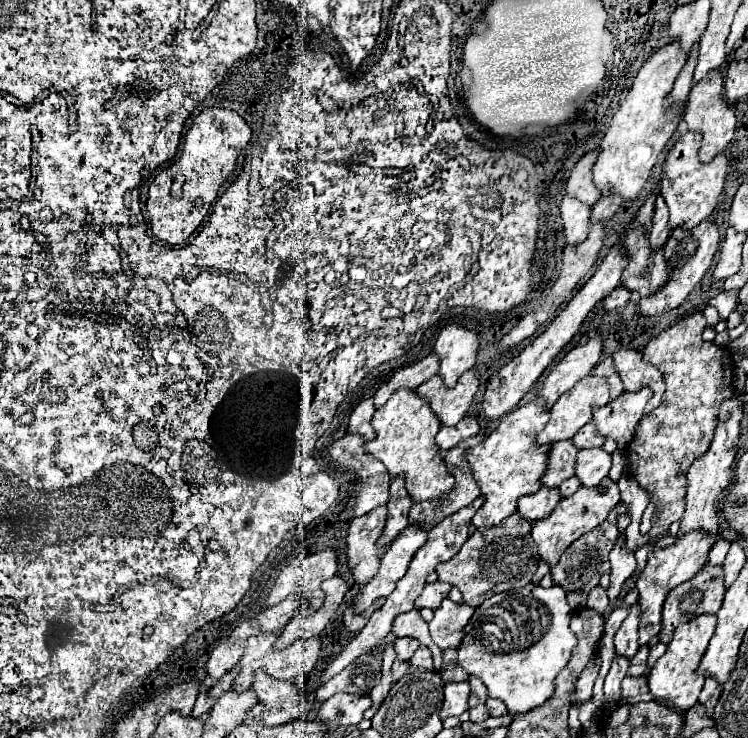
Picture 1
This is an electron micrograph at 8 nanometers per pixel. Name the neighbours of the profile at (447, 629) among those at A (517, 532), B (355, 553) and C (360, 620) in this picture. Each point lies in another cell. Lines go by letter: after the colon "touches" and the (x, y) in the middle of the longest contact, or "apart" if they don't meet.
A: touches (469, 604)
B: apart
C: apart

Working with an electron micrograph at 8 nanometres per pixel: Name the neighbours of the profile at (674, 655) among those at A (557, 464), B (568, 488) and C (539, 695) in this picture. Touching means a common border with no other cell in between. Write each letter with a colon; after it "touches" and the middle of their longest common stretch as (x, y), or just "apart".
A: apart
B: apart
C: apart

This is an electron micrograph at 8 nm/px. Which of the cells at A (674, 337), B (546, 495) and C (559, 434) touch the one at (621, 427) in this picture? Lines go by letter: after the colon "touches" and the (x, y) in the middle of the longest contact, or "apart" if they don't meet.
A: touches (634, 431)
B: apart
C: touches (598, 408)

